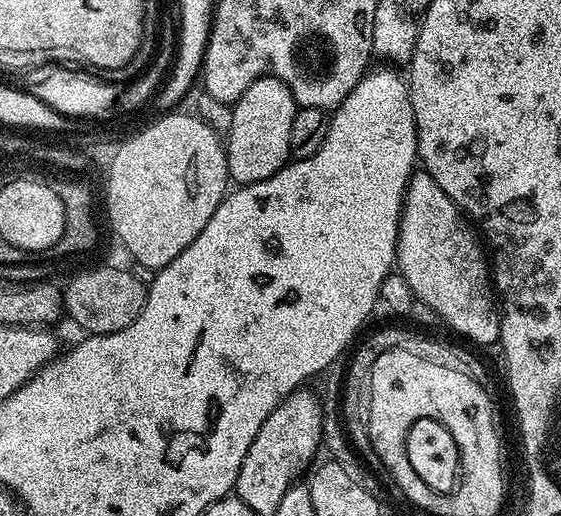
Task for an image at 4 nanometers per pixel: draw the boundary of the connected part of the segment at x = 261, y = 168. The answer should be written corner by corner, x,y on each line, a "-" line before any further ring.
261,77
240,95
240,99
233,102
230,113
230,130
224,133
226,158
231,182
239,186
260,183
272,175
276,175
291,160
288,147
288,135
292,132
292,119
298,114
299,106
294,102
292,91
280,79
275,77

